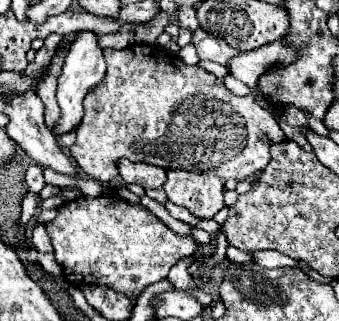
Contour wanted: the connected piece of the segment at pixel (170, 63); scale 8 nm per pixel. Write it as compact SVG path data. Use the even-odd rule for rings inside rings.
M132 44L128 46L126 50L112 50L112 48L106 48L104 50L104 58L108 62L108 72L106 72L106 78L104 78L104 84L98 86L94 92L88 92L88 96L84 98L84 118L78 126L78 138L76 138L76 144L70 146L70 154L72 158L78 162L78 166L88 174L92 176L94 180L98 182L110 182L112 178L118 176L118 160L120 158L128 158L132 162L148 162L148 164L156 164L156 166L162 166L166 170L170 168L182 168L182 170L192 170L192 172L214 172L216 176L228 180L228 178L236 178L236 180L244 180L248 176L252 176L256 170L262 170L266 168L266 164L270 162L270 148L274 144L280 144L282 140L286 140L284 132L280 132L280 126L276 124L276 120L272 118L272 114L268 110L264 110L262 106L258 106L254 102L254 98L248 94L248 96L234 96L214 74L198 68L198 66L188 66L184 64L182 60L178 58L170 58L162 48L158 46L148 46L148 44ZM260 134L266 134L268 136L268 142L260 140Z

